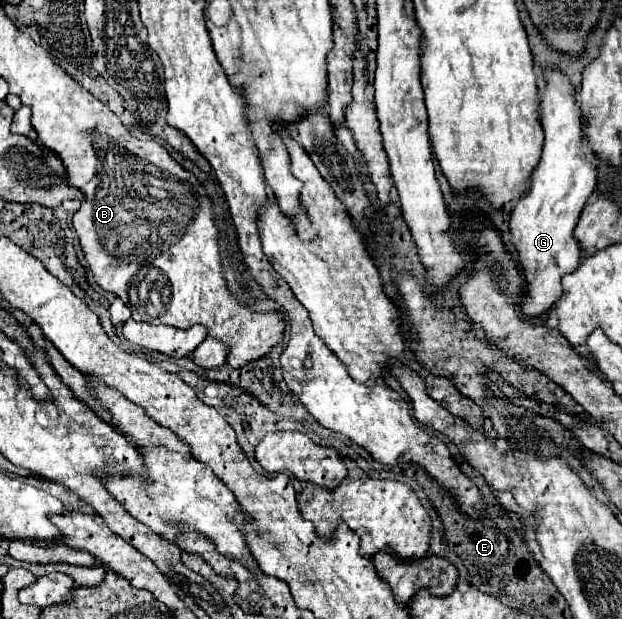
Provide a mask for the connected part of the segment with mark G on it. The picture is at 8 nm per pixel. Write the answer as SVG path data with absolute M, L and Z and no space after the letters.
M546 68L544 80L546 88L540 98L540 120L546 134L544 152L532 172L528 194L518 200L510 218L512 244L516 246L528 284L528 296L524 296L520 310L528 318L540 318L560 300L562 276L574 272L576 264L580 264L580 246L572 232L588 196L596 190L596 168L582 152L582 116L576 108L570 82L554 68Z

